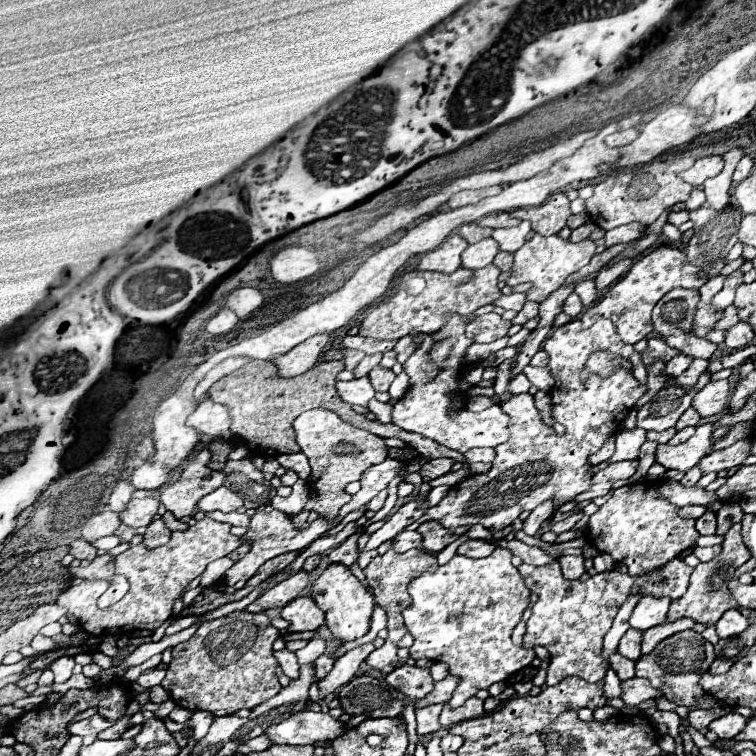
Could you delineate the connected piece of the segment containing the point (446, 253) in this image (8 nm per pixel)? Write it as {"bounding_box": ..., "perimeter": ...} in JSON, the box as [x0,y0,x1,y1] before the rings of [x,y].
{"bounding_box":[418,234,468,274],"perimeter":[[[450,234],[436,250],[426,252],[418,264],[420,270],[436,270],[436,272],[444,272],[450,274],[454,270],[460,268],[460,254],[462,250],[468,246],[468,242],[458,236],[458,234]]]}

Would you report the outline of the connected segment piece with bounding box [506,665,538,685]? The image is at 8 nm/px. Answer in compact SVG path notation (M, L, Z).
M530 665L522 670L514 673L511 678L509 677L506 680L507 685L518 683L518 682L527 682L531 681L533 677L536 675L538 668Z

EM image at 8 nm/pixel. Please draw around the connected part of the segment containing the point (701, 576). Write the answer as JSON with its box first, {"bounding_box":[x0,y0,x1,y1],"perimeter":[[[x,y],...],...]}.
{"bounding_box":[668,524,750,624],"perimeter":[[[734,524],[726,532],[724,542],[722,542],[722,554],[718,554],[714,560],[710,560],[706,564],[698,564],[694,568],[694,572],[690,576],[690,586],[688,586],[686,594],[670,604],[668,620],[676,620],[676,618],[682,618],[682,616],[688,616],[688,618],[692,618],[696,622],[702,622],[702,624],[714,624],[714,622],[720,620],[720,616],[726,610],[738,608],[738,604],[734,602],[734,598],[732,598],[732,594],[728,590],[728,582],[734,576],[734,570],[738,566],[742,566],[750,558],[750,552],[748,552],[748,548],[742,542],[740,528],[742,528],[740,524]]]}

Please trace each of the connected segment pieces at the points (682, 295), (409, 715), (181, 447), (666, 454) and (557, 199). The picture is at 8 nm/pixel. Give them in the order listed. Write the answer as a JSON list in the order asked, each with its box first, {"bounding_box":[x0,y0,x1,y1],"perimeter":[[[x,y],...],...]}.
[{"bounding_box":[652,288,716,358],"perimeter":[[[676,288],[668,292],[654,308],[652,322],[656,334],[666,338],[668,346],[674,346],[678,352],[690,358],[712,358],[716,352],[716,344],[708,340],[694,338],[690,334],[694,326],[694,310],[698,306],[698,290],[684,290]]]},{"bounding_box":[386,664,435,755],"perimeter":[[[404,664],[404,666],[396,668],[394,672],[390,672],[386,676],[386,682],[406,696],[406,708],[402,712],[402,717],[406,722],[406,730],[408,732],[409,744],[407,753],[412,755],[419,742],[419,736],[416,732],[416,700],[424,698],[434,688],[435,684],[429,672],[429,668],[418,668],[418,666]]]},{"bounding_box":[132,362,208,490],"perimeter":[[[208,362],[202,364],[190,378],[186,378],[182,382],[182,386],[164,402],[160,402],[160,406],[154,412],[154,428],[152,428],[152,440],[156,446],[156,454],[152,460],[146,460],[134,474],[132,474],[132,484],[134,488],[144,488],[144,490],[156,490],[160,486],[166,484],[168,474],[172,468],[176,468],[190,452],[192,448],[198,444],[198,432],[194,428],[186,426],[186,418],[188,414],[192,414],[192,410],[196,408],[196,400],[194,400],[194,388],[196,384],[204,378],[204,374],[208,372]]]},{"bounding_box":[656,422,714,472],"perimeter":[[[704,422],[696,426],[696,434],[688,438],[684,444],[678,444],[678,446],[660,444],[656,450],[656,462],[662,464],[664,468],[686,472],[688,468],[696,466],[700,458],[712,452],[712,446],[714,446],[712,434],[714,434],[714,422]]]},{"bounding_box":[510,192,572,236],"perimeter":[[[556,192],[542,206],[520,208],[520,210],[514,210],[510,216],[520,218],[520,220],[530,220],[534,232],[542,236],[552,236],[552,234],[558,234],[566,226],[566,220],[570,214],[572,214],[570,200],[566,198],[566,194]]]}]

